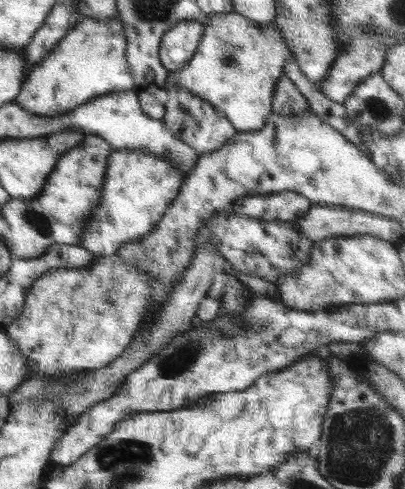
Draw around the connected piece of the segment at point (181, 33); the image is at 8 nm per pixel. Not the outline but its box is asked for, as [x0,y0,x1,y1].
[159,20,204,72]

